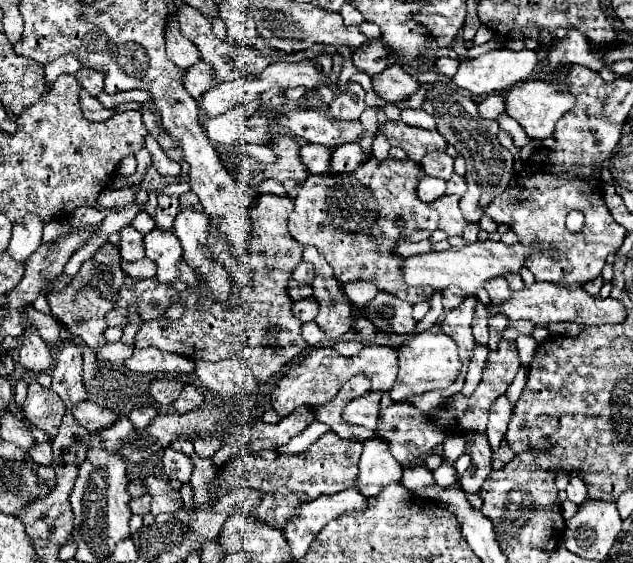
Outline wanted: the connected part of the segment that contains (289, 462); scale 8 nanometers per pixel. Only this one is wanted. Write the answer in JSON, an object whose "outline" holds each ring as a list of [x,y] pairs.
{"outline":[[[333,430],[325,432],[315,444],[311,444],[305,452],[295,456],[279,456],[277,462],[265,462],[259,456],[233,458],[219,468],[219,474],[213,480],[215,498],[237,490],[239,486],[247,486],[259,492],[259,504],[253,510],[253,516],[271,526],[283,530],[291,516],[299,514],[301,504],[311,502],[323,494],[335,494],[339,490],[355,488],[359,476],[359,458],[363,452],[363,444],[359,440],[339,438]]]}

